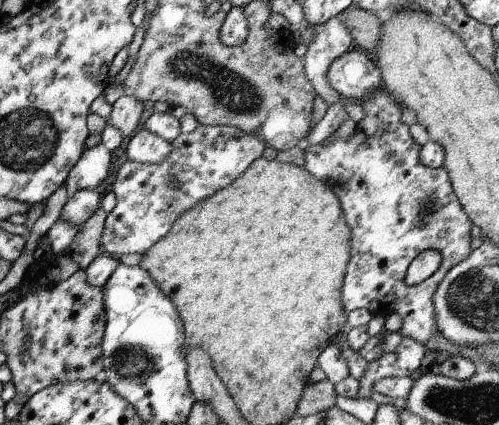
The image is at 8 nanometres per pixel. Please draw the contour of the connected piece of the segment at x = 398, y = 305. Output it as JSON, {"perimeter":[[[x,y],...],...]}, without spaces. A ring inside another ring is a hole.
{"perimeter":[[[382,87],[375,91],[372,95],[367,97],[361,102],[364,111],[365,118],[359,124],[357,124],[357,130],[355,135],[352,138],[345,139],[342,137],[332,135],[330,138],[325,140],[325,142],[318,143],[317,145],[310,146],[305,143],[302,144],[305,153],[305,162],[304,166],[313,176],[316,176],[319,180],[322,180],[325,184],[329,184],[333,189],[332,191],[338,196],[340,200],[343,214],[345,215],[345,220],[351,229],[351,254],[349,262],[347,263],[346,273],[344,276],[344,283],[342,286],[342,303],[344,306],[344,311],[346,313],[351,312],[351,310],[359,310],[359,308],[370,309],[374,314],[381,314],[382,316],[387,316],[392,312],[398,312],[403,316],[403,326],[399,331],[409,335],[410,338],[422,342],[425,346],[429,344],[429,340],[433,338],[433,334],[438,330],[436,325],[436,318],[434,315],[434,308],[432,303],[433,293],[436,291],[436,288],[439,286],[439,283],[444,279],[445,274],[449,269],[452,269],[457,263],[464,261],[471,249],[471,227],[472,220],[469,216],[466,215],[466,212],[463,210],[455,191],[453,190],[448,170],[443,167],[427,167],[425,166],[419,158],[419,151],[421,150],[421,145],[416,144],[409,133],[409,126],[405,124],[400,124],[400,115],[403,107],[400,107],[391,97],[387,91]],[[426,250],[434,250],[439,252],[441,255],[440,268],[437,269],[429,278],[426,278],[423,282],[408,285],[406,283],[405,277],[407,274],[407,269],[413,259],[416,256],[419,256],[421,252]]]}

